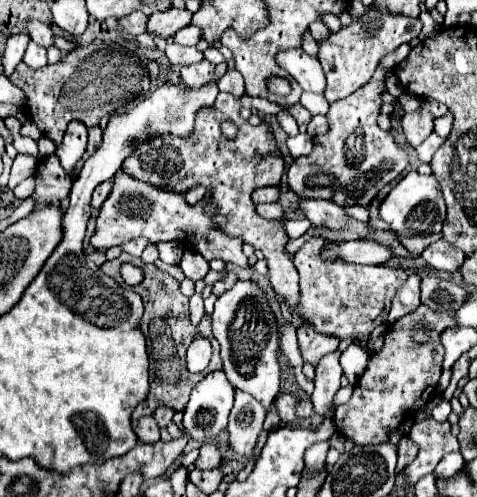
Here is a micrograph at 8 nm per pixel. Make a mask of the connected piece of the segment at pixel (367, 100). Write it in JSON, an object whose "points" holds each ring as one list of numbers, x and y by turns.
{"points":[[378,68,372,80,356,90,356,94,330,104,330,112,326,114,330,130,314,138,312,152,306,158,296,158,288,168,288,184,300,198,326,198,340,206,368,206,370,200,406,168,408,154,376,124,382,104,380,96,384,92,382,78]]}

